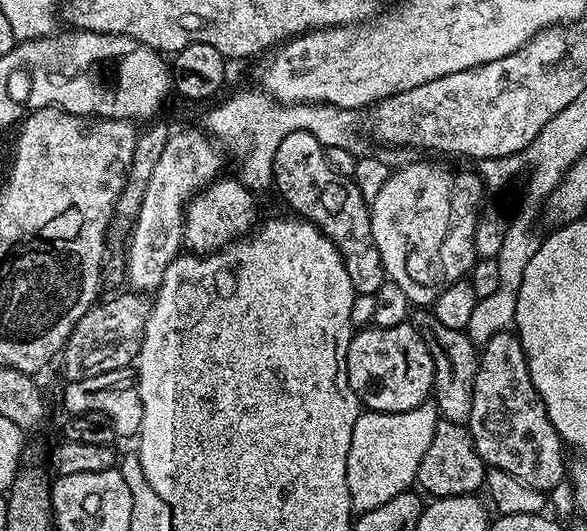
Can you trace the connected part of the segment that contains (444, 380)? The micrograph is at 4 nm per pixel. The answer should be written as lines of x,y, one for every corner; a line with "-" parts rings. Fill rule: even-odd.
420,307
414,312
412,324
425,341
433,357
432,399
441,418
457,425
467,424
471,417
472,395
474,394
479,352
465,330
447,327
437,319
433,310

